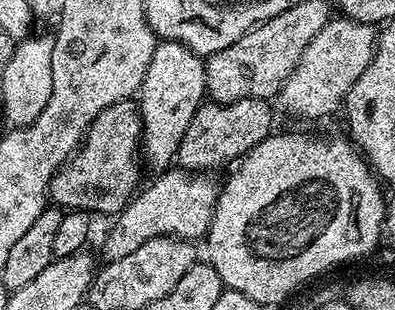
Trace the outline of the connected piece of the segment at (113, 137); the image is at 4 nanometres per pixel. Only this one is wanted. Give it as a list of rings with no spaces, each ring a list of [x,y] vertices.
[[[132,100],[115,102],[110,104],[90,124],[90,128],[84,134],[84,141],[80,149],[56,171],[48,184],[49,199],[55,205],[68,210],[83,210],[89,215],[108,214],[115,216],[132,201],[137,193],[136,186],[136,158],[138,162],[138,151],[142,146],[142,127],[140,124],[140,111],[137,103]]]

